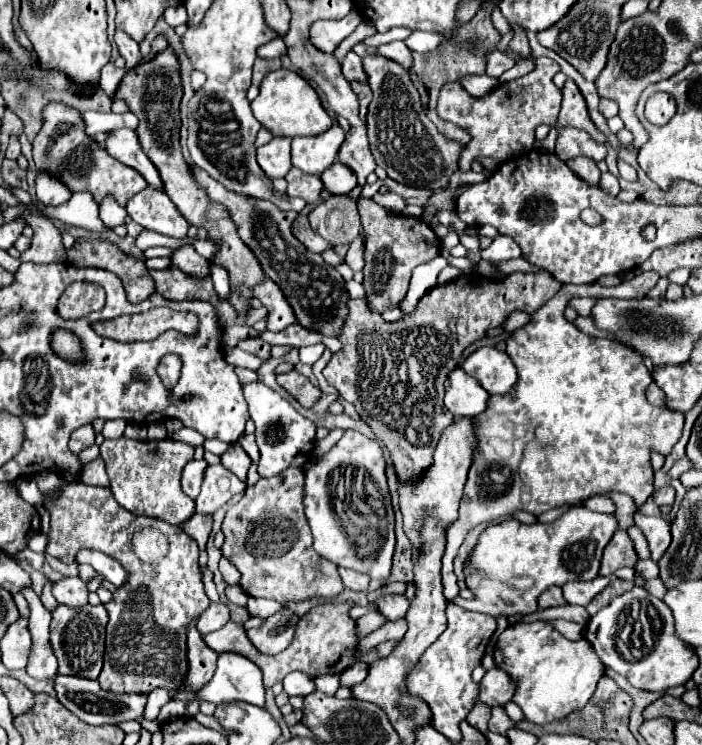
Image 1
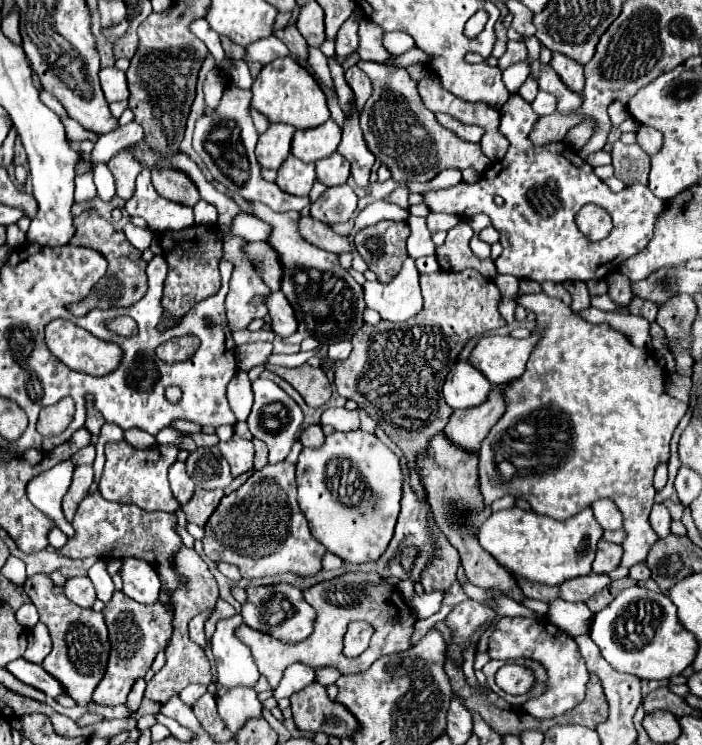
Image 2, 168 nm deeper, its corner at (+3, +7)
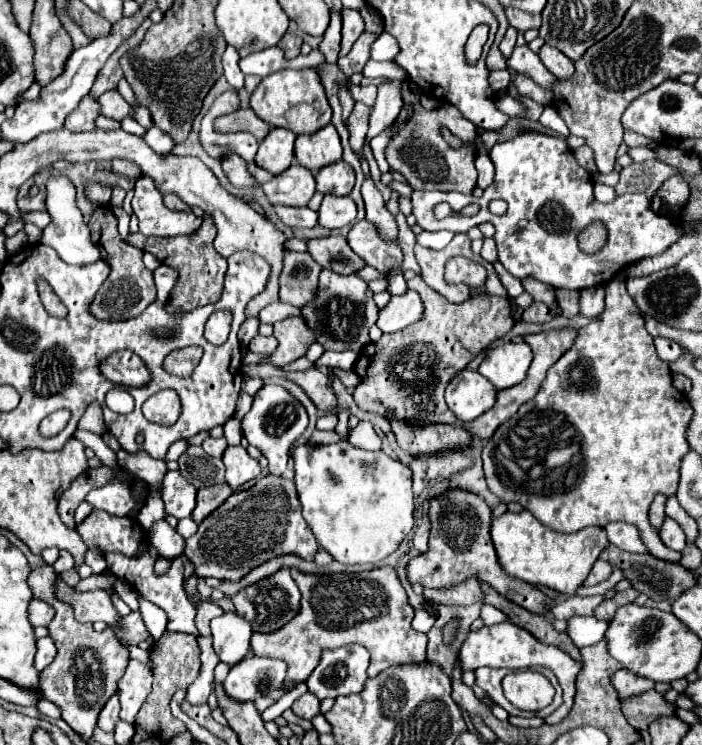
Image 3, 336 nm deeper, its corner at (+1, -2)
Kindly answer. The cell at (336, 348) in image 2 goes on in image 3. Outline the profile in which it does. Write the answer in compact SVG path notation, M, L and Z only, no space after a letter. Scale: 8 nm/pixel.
M332 370L336 376L340 376L340 380L342 380L342 384L348 388L348 392L354 392L354 388L360 384L358 382L358 374L356 372L344 372L344 370Z

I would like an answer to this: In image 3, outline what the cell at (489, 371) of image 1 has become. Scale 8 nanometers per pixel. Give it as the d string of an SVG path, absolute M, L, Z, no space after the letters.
M506 342L488 350L478 372L486 376L498 390L520 384L526 378L526 372L532 362L532 350L528 344Z

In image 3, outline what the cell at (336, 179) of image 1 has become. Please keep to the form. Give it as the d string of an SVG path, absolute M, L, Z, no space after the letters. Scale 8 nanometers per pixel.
M338 160L330 166L324 166L316 174L316 190L322 194L334 194L334 196L348 196L354 188L354 170L344 160Z

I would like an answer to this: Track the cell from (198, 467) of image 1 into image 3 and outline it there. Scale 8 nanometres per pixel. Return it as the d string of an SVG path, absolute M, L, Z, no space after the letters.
M168 472L164 478L162 500L170 516L188 518L196 506L196 488L186 482L180 472Z

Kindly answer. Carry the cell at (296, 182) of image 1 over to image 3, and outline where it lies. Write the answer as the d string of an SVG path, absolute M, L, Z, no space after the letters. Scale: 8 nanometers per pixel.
M294 162L288 170L266 182L264 192L272 204L306 206L316 192L314 176L308 168Z

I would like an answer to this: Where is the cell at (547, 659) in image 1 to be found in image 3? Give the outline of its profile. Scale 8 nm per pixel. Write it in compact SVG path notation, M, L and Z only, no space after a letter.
M502 622L502 624L494 624L494 626L482 626L480 630L470 630L466 640L462 642L460 650L458 650L458 666L462 672L468 670L478 670L480 666L488 666L488 668L510 668L510 670L520 670L520 668L534 668L534 666L542 666L548 668L556 674L562 690L564 690L564 702L560 708L556 708L550 716L544 718L546 724L558 724L572 708L574 704L574 694L576 694L576 676L582 670L580 664L576 664L576 660L572 660L566 652L562 652L556 646L546 646L542 642L538 642L530 632L522 630L520 626L514 626L512 622Z

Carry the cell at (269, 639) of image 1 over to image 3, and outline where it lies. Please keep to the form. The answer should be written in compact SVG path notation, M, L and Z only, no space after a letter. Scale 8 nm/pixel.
M280 568L276 574L242 588L236 596L232 596L232 602L236 606L236 612L240 612L240 616L250 622L254 632L274 632L292 620L292 616L296 616L300 608L300 590L290 576L290 568Z

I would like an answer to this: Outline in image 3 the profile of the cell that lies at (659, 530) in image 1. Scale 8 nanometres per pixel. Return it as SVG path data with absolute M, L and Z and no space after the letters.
M666 518L664 526L662 526L662 530L660 530L660 540L662 540L668 548L672 548L672 550L676 550L676 552L682 552L682 550L686 548L686 536L684 536L680 524L674 522L672 518Z

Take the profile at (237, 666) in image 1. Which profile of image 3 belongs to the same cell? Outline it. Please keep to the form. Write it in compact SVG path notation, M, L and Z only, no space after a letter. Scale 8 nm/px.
M224 612L216 620L210 622L214 650L218 652L220 660L228 664L240 662L250 650L250 624L236 612Z

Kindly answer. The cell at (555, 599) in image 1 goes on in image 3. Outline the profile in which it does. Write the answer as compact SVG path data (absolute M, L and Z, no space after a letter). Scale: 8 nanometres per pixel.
M450 488L430 500L428 516L432 524L428 552L420 554L408 564L408 580L412 584L422 584L424 588L452 588L466 582L468 578L476 578L478 582L486 582L488 586L492 586L506 600L530 612L546 614L552 608L552 600L544 596L538 588L506 574L500 568L496 548L490 538L492 510L482 496L460 488Z

